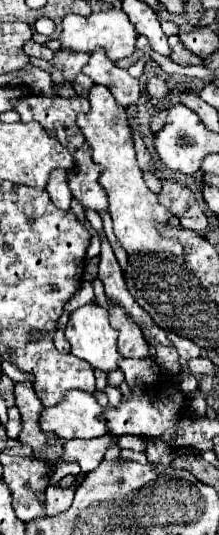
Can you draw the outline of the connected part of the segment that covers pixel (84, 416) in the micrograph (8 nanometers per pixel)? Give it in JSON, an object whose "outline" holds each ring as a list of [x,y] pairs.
{"outline":[[[70,390],[60,406],[44,408],[40,428],[44,432],[54,432],[64,440],[100,438],[108,432],[106,424],[100,420],[102,414],[104,408],[96,402],[92,394]]]}

